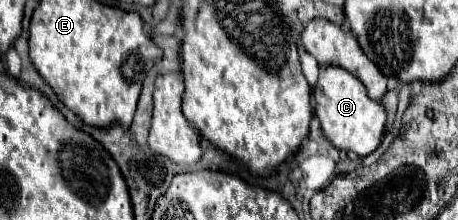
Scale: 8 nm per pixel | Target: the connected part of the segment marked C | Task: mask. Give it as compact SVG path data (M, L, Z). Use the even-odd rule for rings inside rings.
M321 66L319 68L319 82L313 90L317 106L315 116L321 122L321 130L325 138L339 150L355 152L359 158L365 158L373 150L379 148L383 134L385 134L385 108L383 104L371 100L363 92L363 84L347 70L339 66Z

